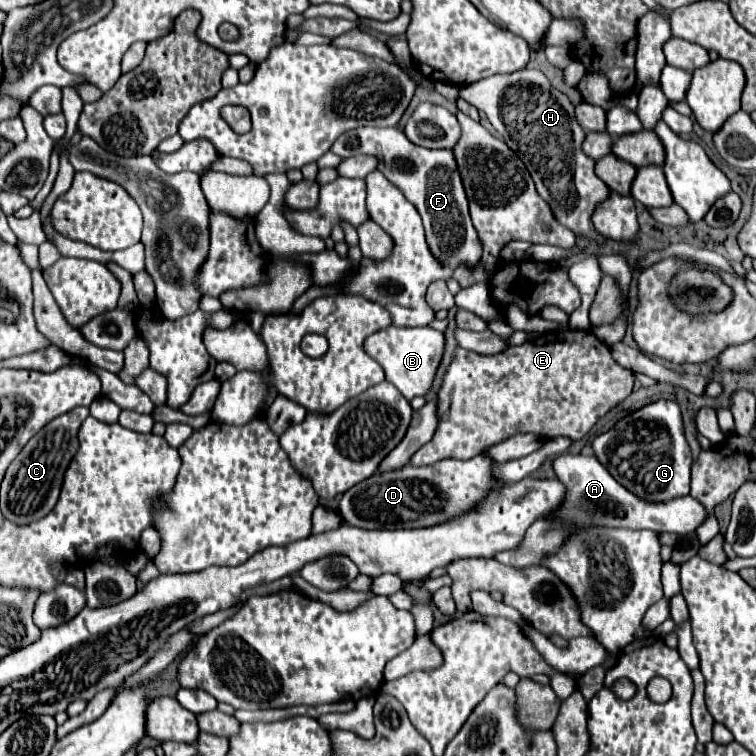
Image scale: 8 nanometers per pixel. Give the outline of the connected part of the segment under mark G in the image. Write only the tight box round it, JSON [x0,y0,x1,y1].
[592,399,692,501]

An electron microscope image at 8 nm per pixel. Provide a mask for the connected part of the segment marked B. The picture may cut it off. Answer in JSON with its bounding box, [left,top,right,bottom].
[364,327,444,401]

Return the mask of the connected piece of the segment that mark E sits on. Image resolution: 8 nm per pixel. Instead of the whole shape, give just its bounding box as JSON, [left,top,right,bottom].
[412,331,634,465]

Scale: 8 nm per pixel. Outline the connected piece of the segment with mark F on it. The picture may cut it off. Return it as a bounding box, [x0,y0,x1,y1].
[332,127,482,273]

